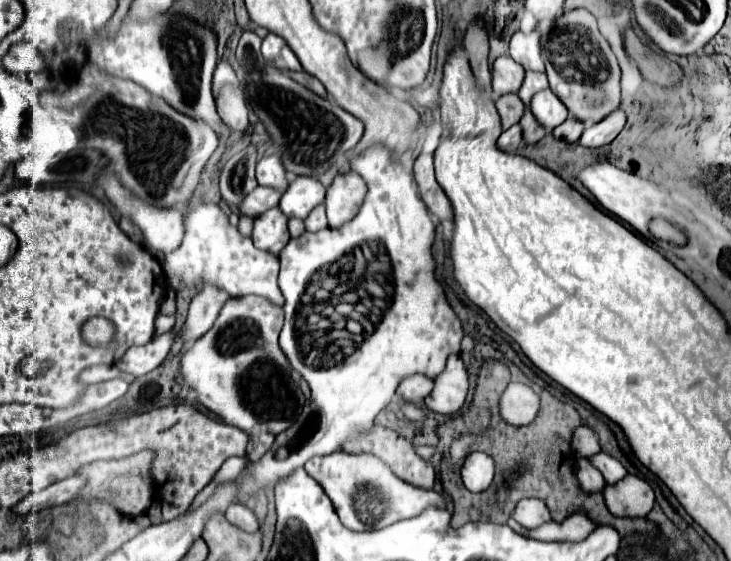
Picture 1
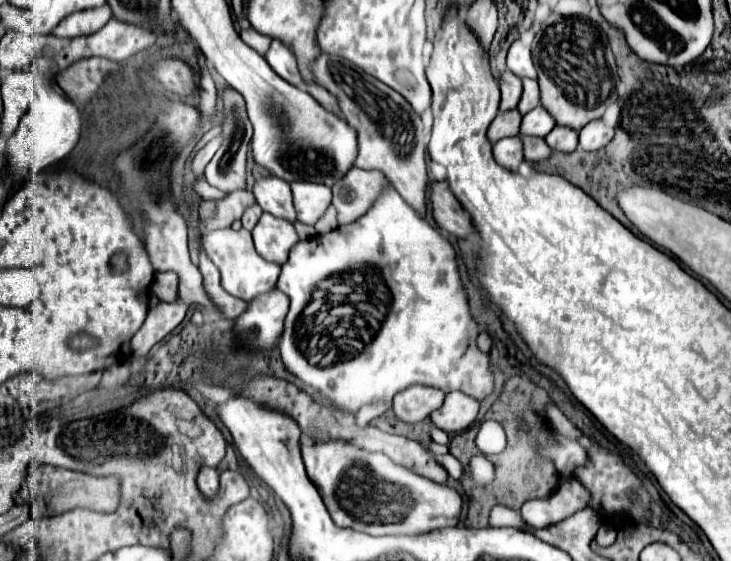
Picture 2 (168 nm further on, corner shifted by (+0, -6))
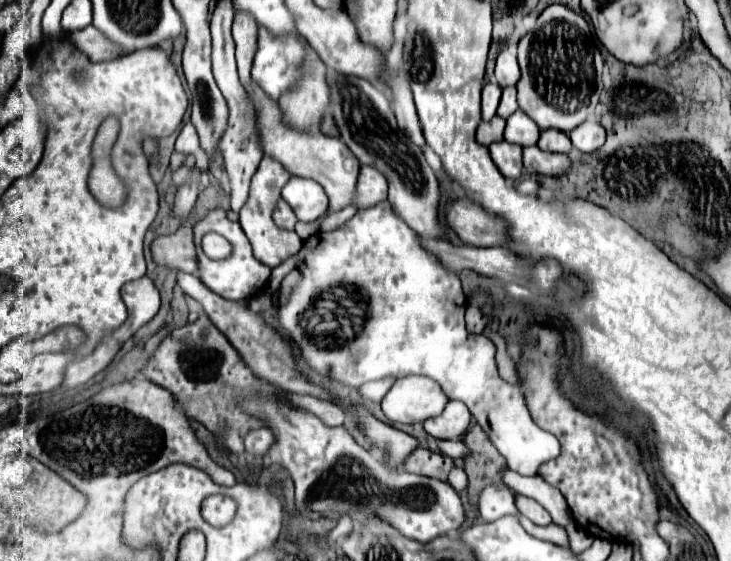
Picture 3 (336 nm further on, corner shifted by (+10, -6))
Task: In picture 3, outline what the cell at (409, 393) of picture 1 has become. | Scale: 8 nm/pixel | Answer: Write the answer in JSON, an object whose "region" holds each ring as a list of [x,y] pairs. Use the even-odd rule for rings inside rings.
{"region":[[[428,377],[396,379],[382,399],[382,411],[392,423],[422,423],[442,413],[448,397],[440,385]]]}

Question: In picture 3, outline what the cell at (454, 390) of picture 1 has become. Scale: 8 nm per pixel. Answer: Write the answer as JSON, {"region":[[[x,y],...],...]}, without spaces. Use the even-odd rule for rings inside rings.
{"region":[[[448,401],[438,417],[424,421],[424,429],[434,439],[460,439],[470,425],[470,411],[460,401]]]}

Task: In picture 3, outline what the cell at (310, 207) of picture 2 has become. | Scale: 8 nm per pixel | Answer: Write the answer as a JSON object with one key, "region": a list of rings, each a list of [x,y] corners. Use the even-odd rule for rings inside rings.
{"region":[[[292,177],[282,189],[282,199],[292,207],[298,221],[310,223],[328,211],[328,197],[312,179]]]}

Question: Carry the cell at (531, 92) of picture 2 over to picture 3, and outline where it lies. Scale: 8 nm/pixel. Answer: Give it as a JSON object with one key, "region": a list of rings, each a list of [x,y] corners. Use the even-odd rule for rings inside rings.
{"region":[[[510,85],[504,89],[502,93],[502,101],[500,101],[500,107],[498,107],[498,115],[508,119],[514,111],[518,109],[518,101],[516,101],[516,87]]]}

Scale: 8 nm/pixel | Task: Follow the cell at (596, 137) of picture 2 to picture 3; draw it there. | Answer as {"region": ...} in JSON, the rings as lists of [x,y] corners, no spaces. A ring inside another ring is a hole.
{"region":[[[584,121],[574,131],[570,131],[572,145],[582,153],[592,153],[604,145],[606,131],[598,121]]]}

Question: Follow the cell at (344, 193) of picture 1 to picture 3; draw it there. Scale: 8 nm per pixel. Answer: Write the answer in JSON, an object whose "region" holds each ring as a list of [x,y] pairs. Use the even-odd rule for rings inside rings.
{"region":[[[362,165],[360,167],[360,175],[358,175],[358,183],[356,183],[356,191],[354,191],[354,207],[356,209],[368,209],[374,207],[376,203],[384,201],[388,197],[388,185],[386,185],[386,177],[370,167],[370,165]]]}

